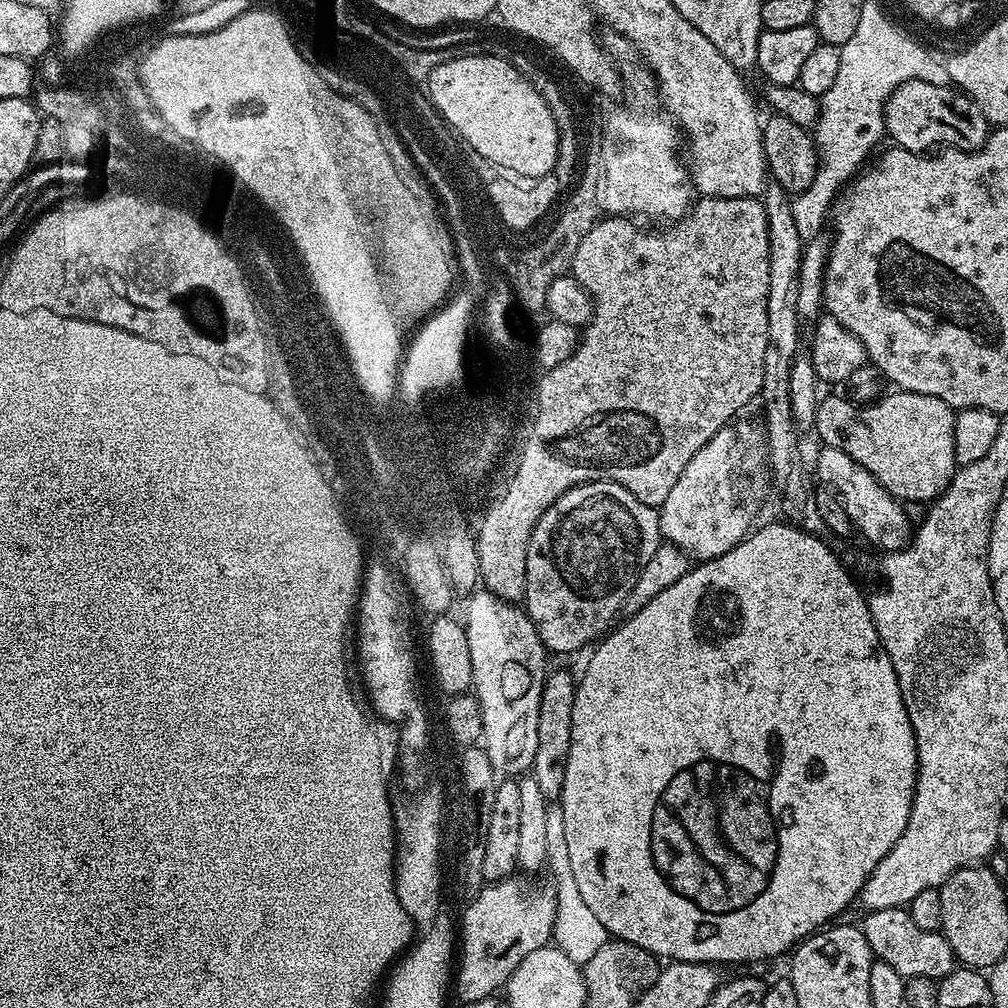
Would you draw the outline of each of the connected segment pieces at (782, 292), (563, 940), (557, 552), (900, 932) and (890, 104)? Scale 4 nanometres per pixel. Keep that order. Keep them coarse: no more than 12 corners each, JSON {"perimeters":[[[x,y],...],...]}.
{"perimeters":[[[764,189],[770,242],[762,401],[783,519],[825,531],[796,447],[788,383],[800,348],[805,241],[789,193]],[[562,806],[546,810],[552,940],[584,965],[610,939],[574,882]],[[590,480],[538,518],[522,607],[587,649],[661,543],[659,511]],[[907,907],[874,910],[862,931],[873,957],[905,978],[938,982],[957,967],[943,932]],[[907,80],[884,103],[899,147],[973,152],[988,119],[967,92]]]}

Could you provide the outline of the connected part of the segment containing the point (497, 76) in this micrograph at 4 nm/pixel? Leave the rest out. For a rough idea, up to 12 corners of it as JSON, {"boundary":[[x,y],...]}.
{"boundary":[[510,60],[434,66],[426,96],[481,161],[553,171],[556,122]]}

